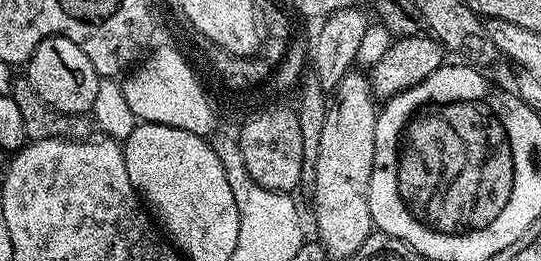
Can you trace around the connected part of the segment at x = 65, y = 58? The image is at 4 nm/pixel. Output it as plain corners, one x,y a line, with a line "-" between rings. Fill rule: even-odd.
64,36
45,38
27,59
25,71
29,86
49,107
65,114
90,113
101,77
97,70
93,70
93,62
85,58
85,50
81,50
77,42
69,42

